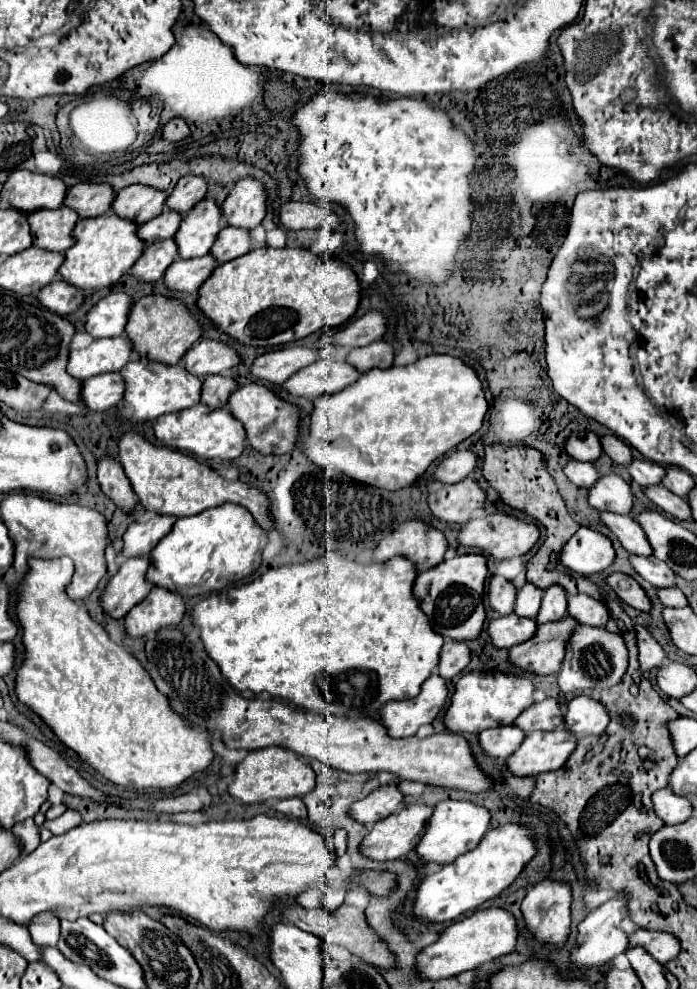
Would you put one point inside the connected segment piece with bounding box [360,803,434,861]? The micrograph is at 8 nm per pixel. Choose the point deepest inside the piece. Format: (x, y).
(396, 835)

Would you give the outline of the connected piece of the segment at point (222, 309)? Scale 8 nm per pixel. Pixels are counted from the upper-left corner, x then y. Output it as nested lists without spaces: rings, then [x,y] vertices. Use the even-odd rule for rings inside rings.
[[[260,247],[234,261],[218,265],[214,269],[214,275],[200,287],[198,305],[206,317],[210,317],[222,331],[230,333],[238,341],[254,347],[268,347],[304,339],[318,329],[340,327],[348,323],[348,319],[358,311],[360,301],[362,285],[348,263],[340,259],[324,261],[306,247]]]

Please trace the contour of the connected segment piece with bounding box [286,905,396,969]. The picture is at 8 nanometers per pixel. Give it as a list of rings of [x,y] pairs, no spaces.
[[[296,905],[286,911],[286,921],[298,925],[300,929],[304,929],[312,935],[318,935],[324,941],[324,949],[332,959],[344,960],[349,956],[356,956],[360,957],[362,961],[374,963],[382,969],[388,969],[396,959],[396,953],[388,949],[388,943],[382,941],[382,937],[374,931],[374,927],[370,927],[364,911],[358,907],[342,905],[338,911],[328,913],[328,911],[320,911],[320,909],[306,911]]]

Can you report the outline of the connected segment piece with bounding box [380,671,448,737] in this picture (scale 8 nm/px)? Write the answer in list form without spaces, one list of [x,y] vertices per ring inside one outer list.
[[[434,671],[424,683],[422,691],[414,699],[406,701],[388,701],[380,715],[382,723],[392,737],[410,737],[416,735],[420,725],[432,723],[438,713],[444,709],[448,697],[446,681]]]

